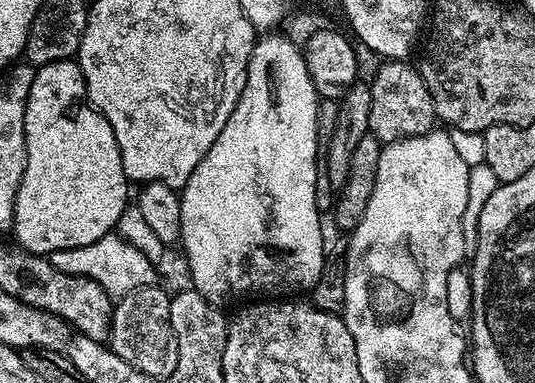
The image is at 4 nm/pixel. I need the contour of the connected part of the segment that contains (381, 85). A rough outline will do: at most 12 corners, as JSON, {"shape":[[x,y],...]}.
{"shape":[[380,62],[369,79],[368,132],[380,144],[436,126],[418,66]]}

